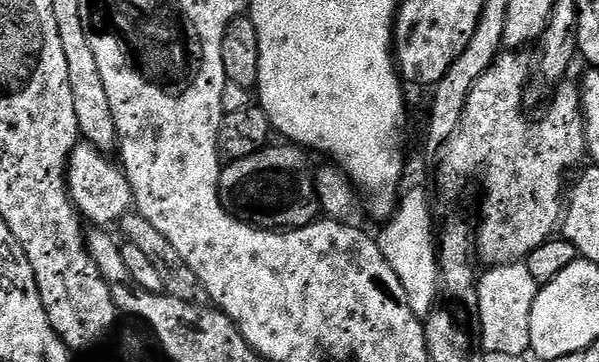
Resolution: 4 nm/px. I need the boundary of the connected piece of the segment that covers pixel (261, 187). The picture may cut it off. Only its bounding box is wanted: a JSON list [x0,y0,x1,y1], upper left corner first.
[218,145,319,229]

